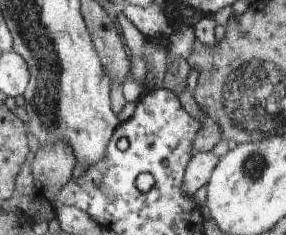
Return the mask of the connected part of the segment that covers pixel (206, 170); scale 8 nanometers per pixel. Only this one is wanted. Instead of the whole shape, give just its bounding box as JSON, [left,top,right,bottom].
[183,151,221,194]

